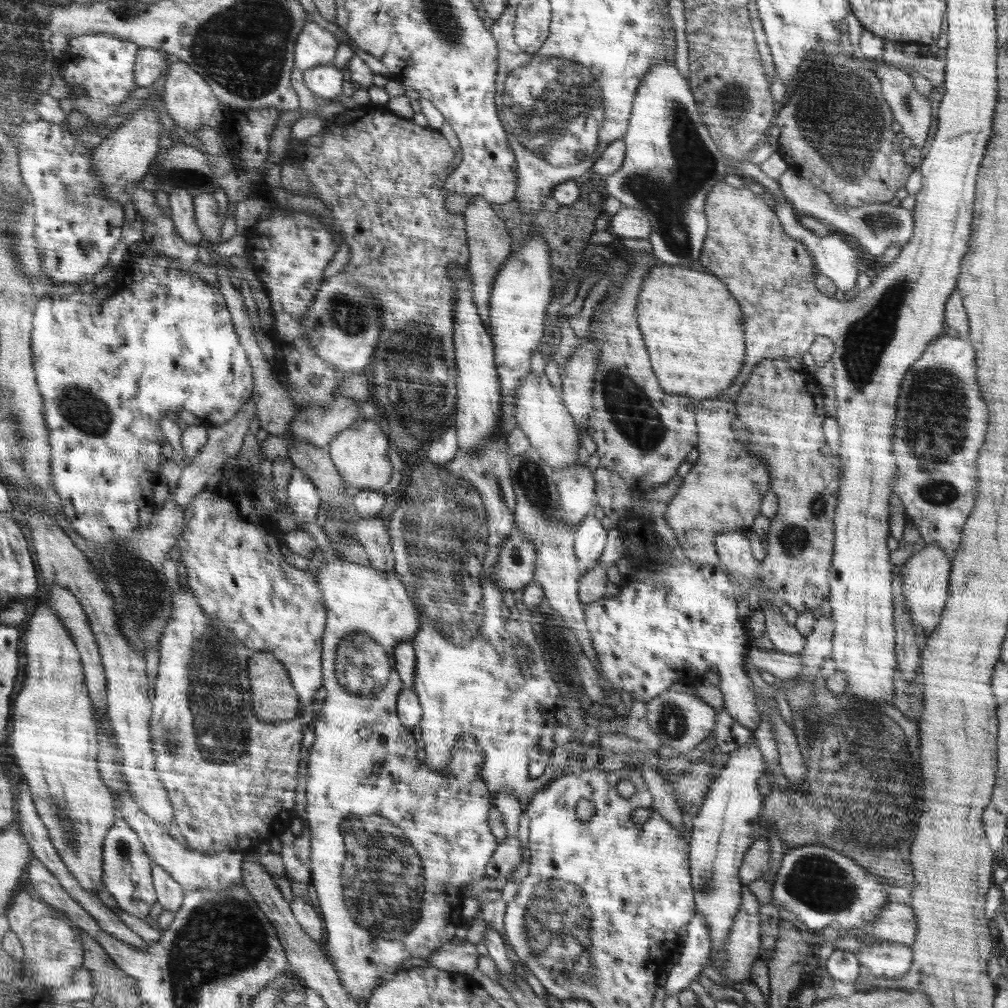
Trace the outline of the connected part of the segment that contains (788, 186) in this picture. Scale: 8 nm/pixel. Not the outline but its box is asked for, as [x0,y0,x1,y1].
[778,169,916,262]

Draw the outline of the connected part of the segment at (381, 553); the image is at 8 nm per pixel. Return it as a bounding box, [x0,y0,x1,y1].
[356,516,395,573]

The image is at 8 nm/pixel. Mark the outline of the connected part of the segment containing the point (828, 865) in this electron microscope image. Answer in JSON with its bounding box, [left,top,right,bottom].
[772,844,890,934]

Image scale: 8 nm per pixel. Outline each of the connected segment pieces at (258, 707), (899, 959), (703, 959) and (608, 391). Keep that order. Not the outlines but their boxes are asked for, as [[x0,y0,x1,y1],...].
[[248,651,301,723],[857,941,913,979],[665,916,711,993],[587,251,698,492]]

